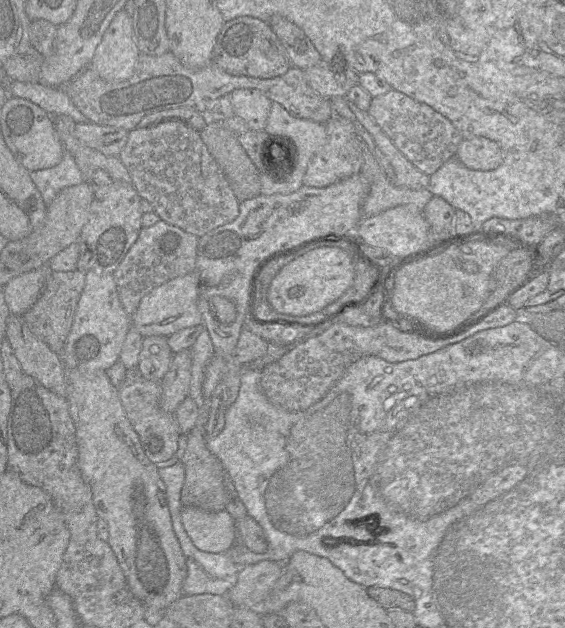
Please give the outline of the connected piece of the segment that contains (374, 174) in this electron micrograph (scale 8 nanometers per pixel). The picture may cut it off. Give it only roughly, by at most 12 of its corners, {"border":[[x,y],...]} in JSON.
{"border":[[364,143],[362,219],[405,204],[423,211],[427,188],[394,185]]}

